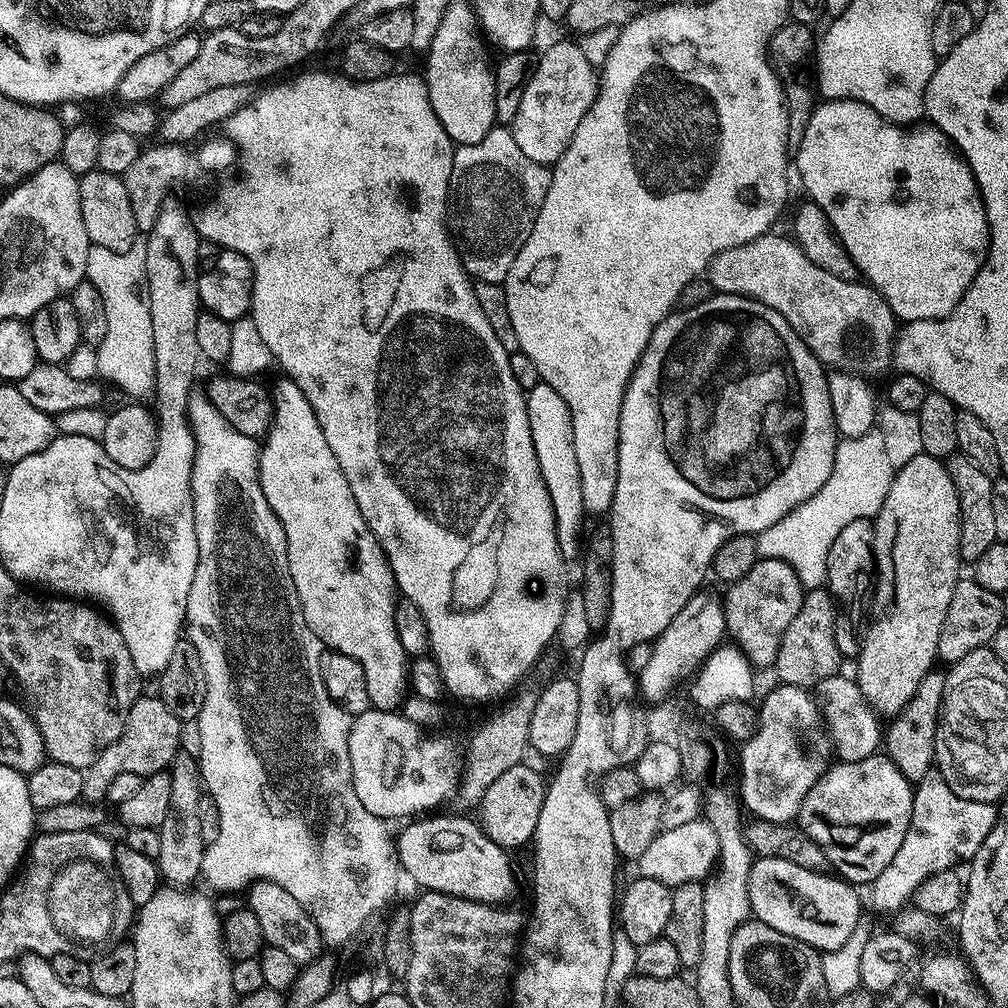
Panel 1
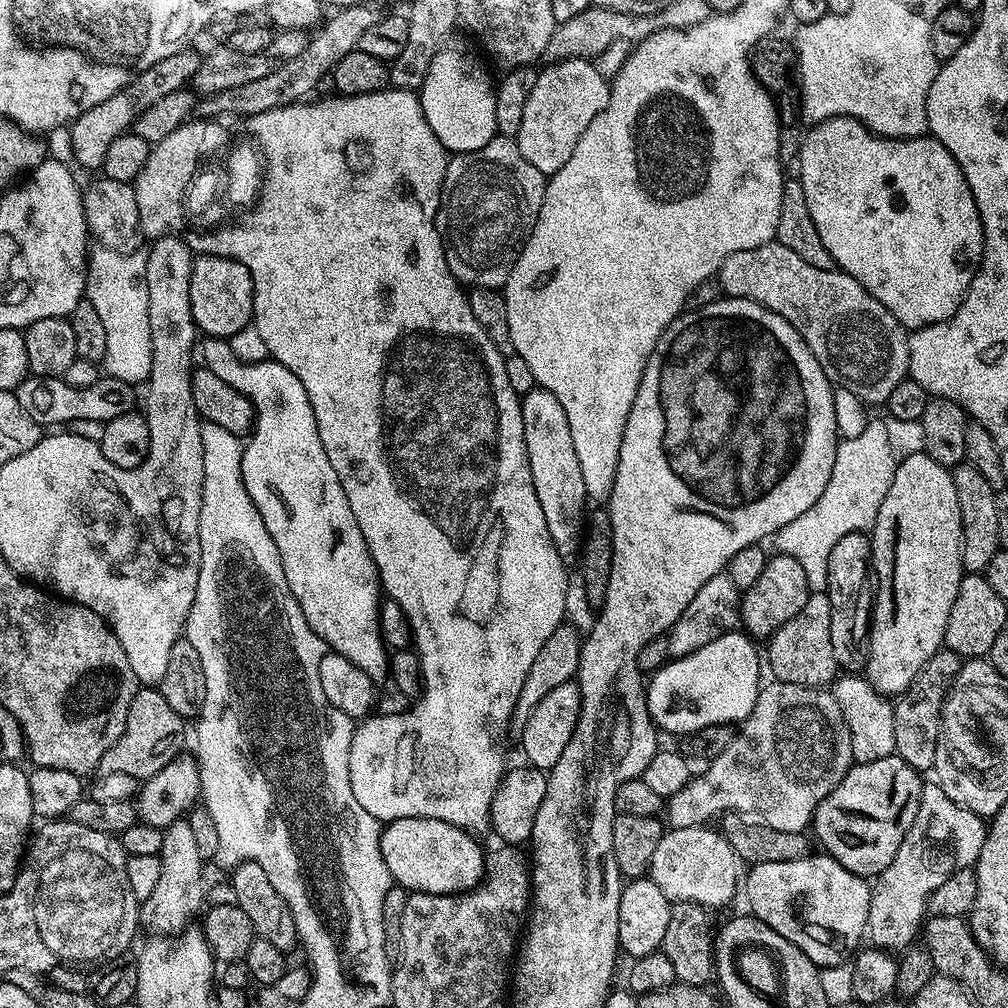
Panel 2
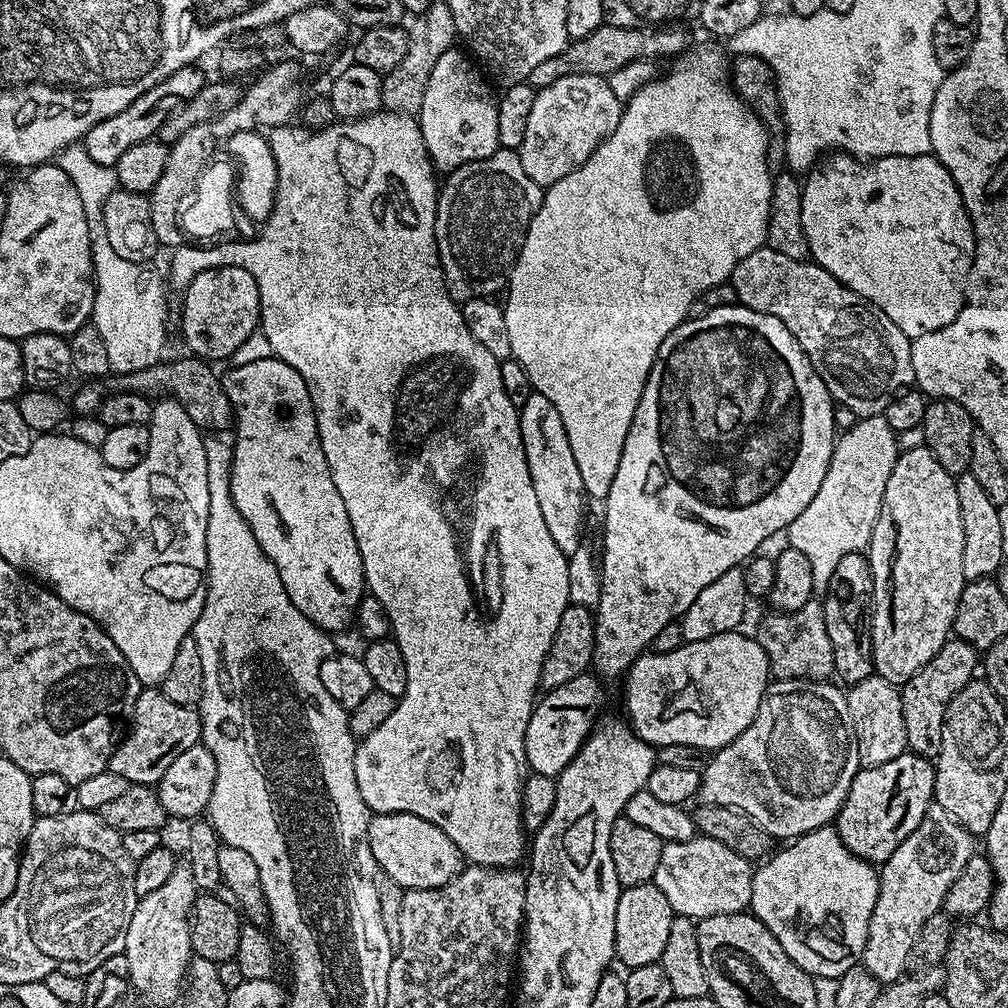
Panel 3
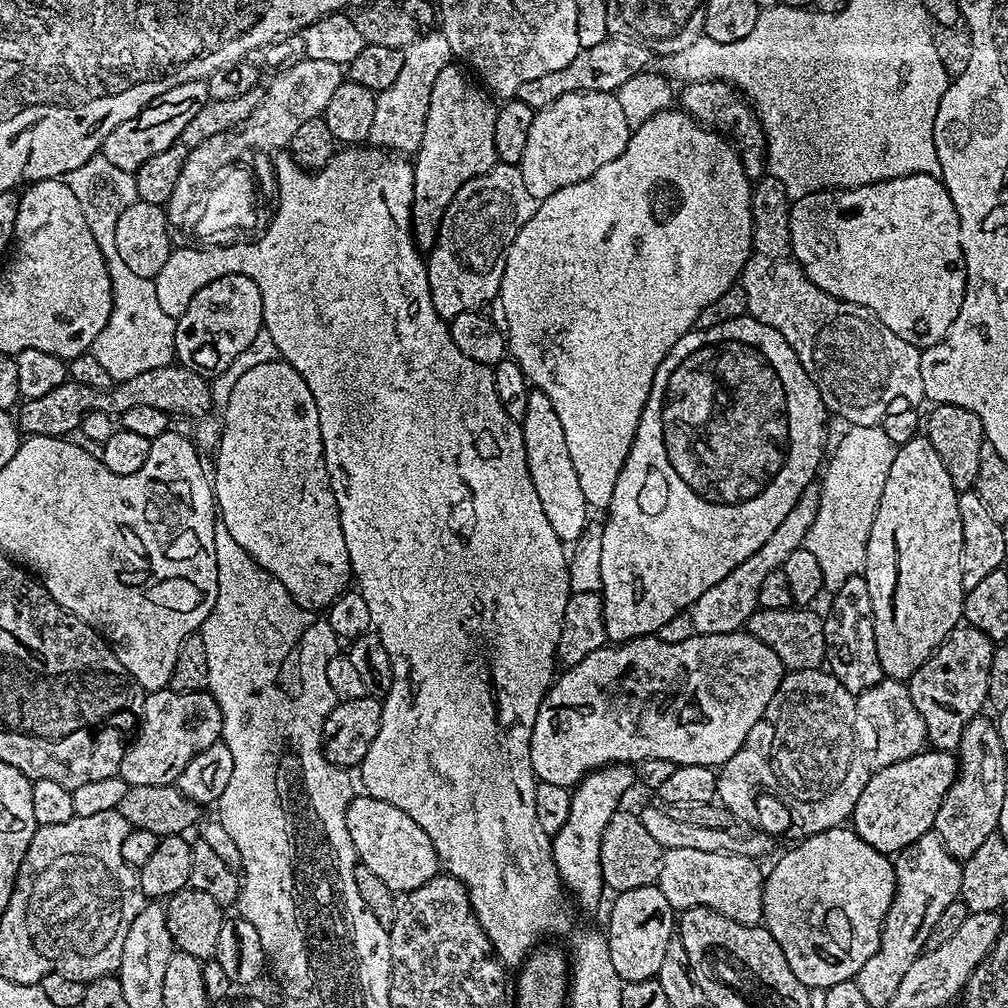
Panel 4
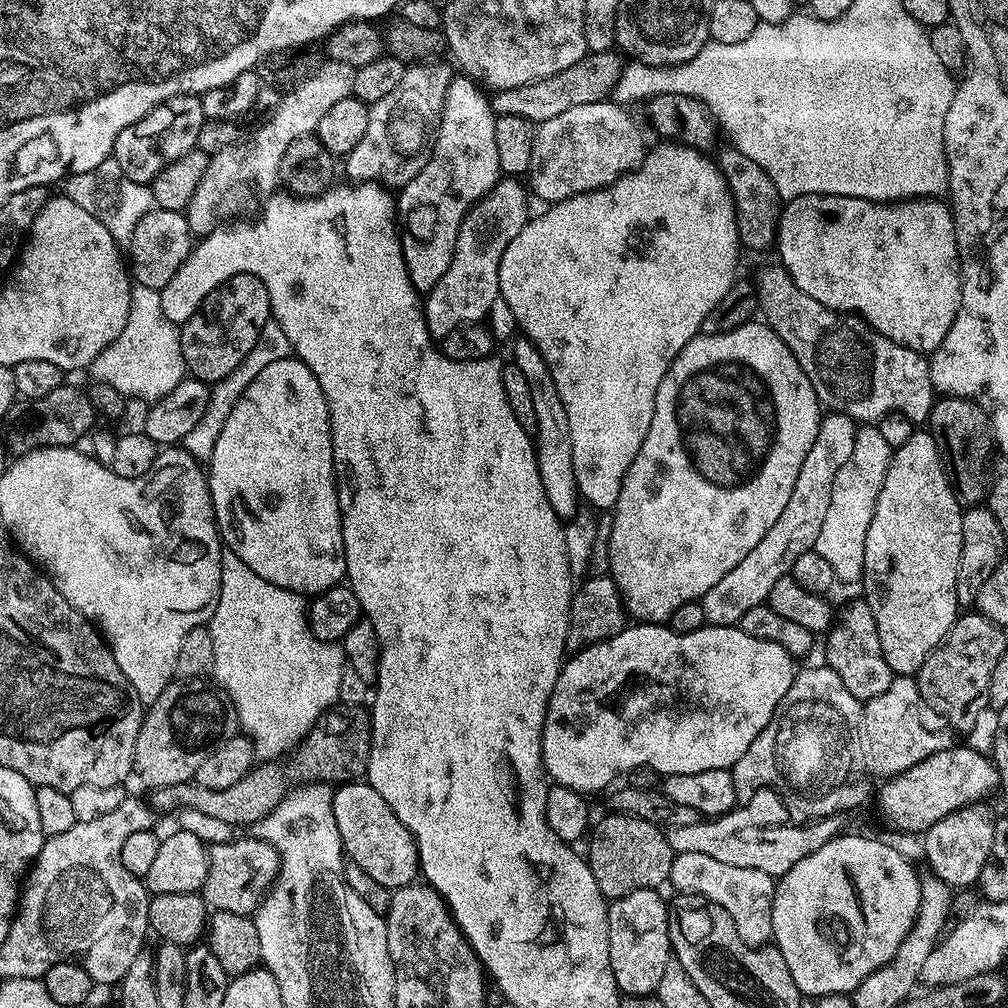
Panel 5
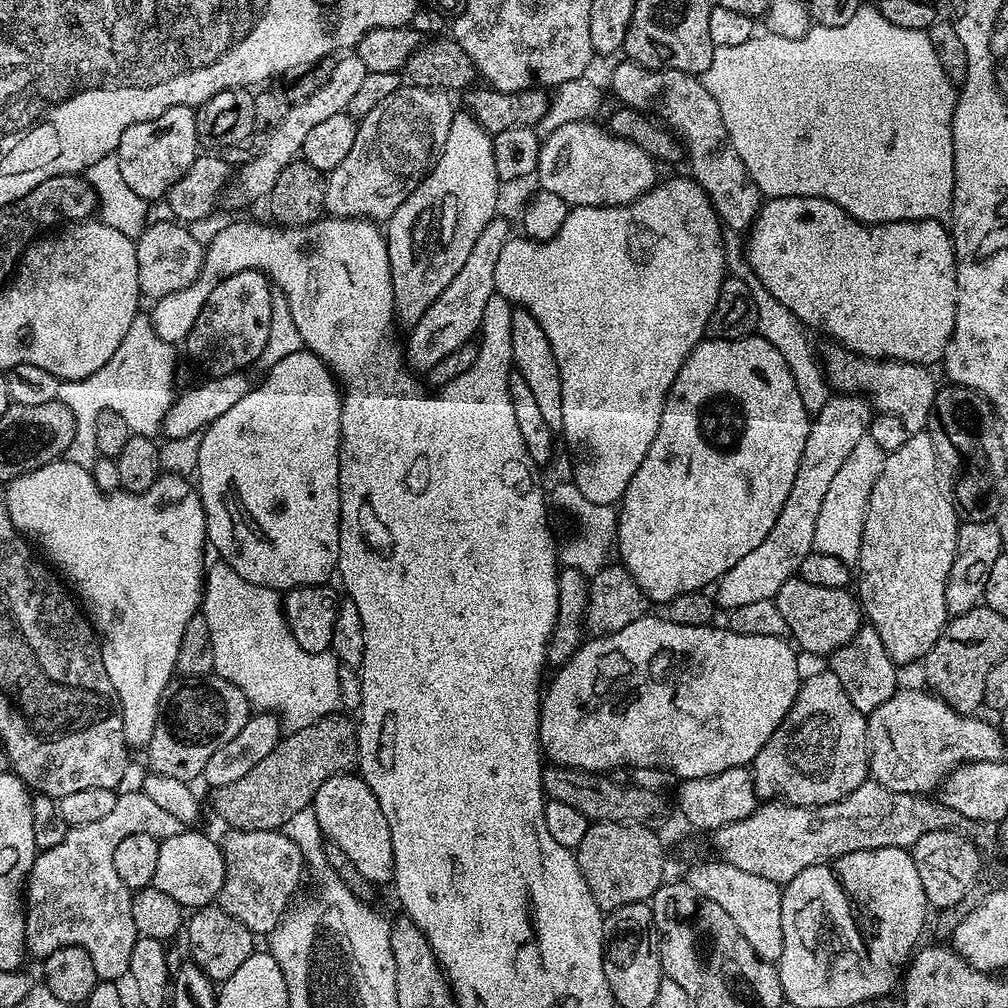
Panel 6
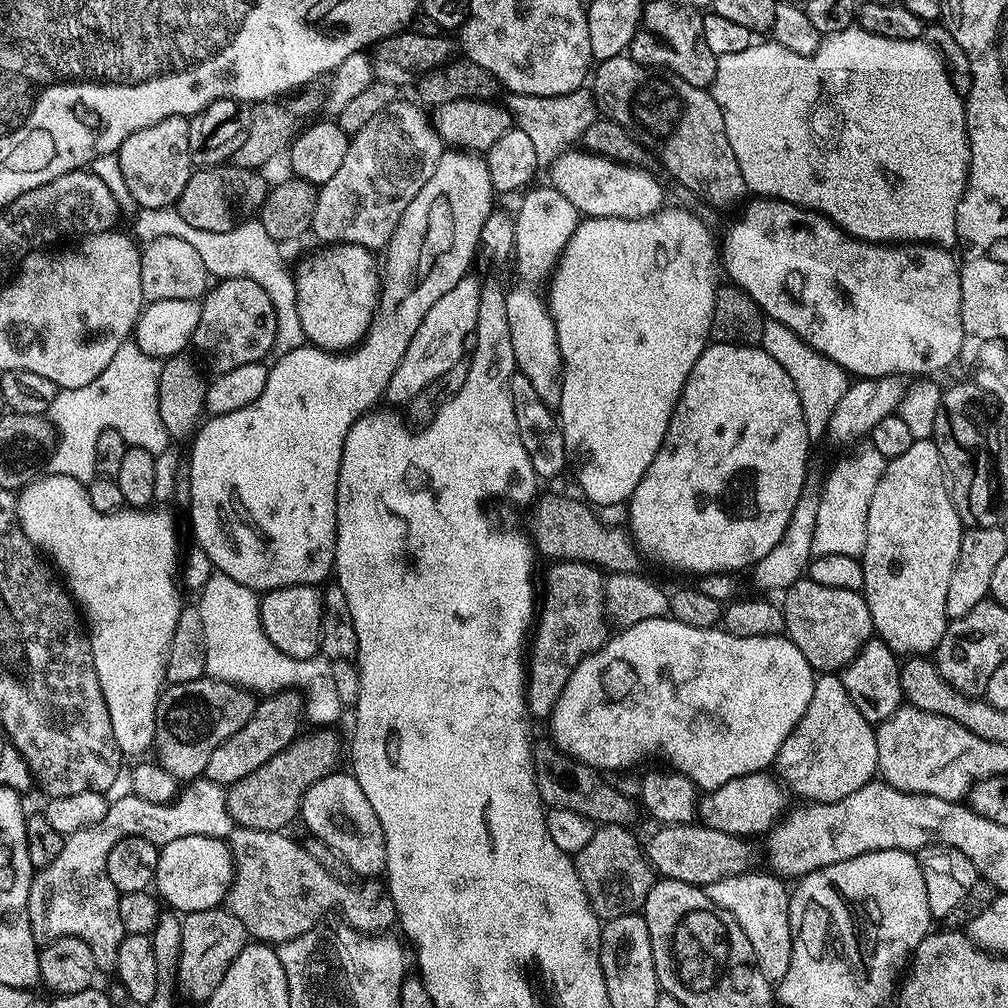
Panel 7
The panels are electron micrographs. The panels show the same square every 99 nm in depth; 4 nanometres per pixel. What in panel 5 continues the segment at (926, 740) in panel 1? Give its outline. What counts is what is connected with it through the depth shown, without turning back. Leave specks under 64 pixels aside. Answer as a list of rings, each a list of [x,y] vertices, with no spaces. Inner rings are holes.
[[[975,610],[957,615],[951,630],[944,635],[944,641],[930,653],[926,662],[922,662],[916,673],[914,679],[922,698],[946,718],[953,733],[970,731],[986,709],[990,674],[994,674],[998,658],[1006,651],[1004,632],[1001,625],[990,622]]]

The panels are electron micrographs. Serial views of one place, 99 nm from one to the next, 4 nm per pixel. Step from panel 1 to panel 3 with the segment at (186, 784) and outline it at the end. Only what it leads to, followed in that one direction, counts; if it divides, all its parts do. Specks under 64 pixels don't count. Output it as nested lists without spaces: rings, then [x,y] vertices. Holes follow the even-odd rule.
[[[177,863],[174,874],[158,890],[139,897],[130,930],[126,930],[123,956],[128,959],[131,987],[148,1004],[172,1004],[181,999],[188,962],[192,959],[192,908],[198,889],[187,863]]]

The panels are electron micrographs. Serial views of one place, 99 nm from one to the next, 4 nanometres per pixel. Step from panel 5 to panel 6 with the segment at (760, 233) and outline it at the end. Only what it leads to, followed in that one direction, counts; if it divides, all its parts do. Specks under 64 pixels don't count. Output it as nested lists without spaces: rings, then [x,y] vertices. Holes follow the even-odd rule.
[[[623,62],[612,72],[612,92],[621,105],[637,108],[659,118],[676,133],[686,149],[686,164],[692,167],[691,179],[697,180],[712,199],[721,225],[747,233],[760,213],[762,197],[758,186],[746,170],[746,162],[738,158],[738,150],[729,142],[722,110],[714,102],[714,94],[706,90],[703,79],[693,73],[673,68],[646,68],[643,64]]]

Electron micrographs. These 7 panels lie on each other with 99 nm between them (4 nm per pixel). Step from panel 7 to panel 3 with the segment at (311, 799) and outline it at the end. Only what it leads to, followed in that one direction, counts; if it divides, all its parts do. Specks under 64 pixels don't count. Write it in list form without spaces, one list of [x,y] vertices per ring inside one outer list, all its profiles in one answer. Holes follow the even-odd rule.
[[[382,812],[373,815],[368,822],[368,841],[370,850],[376,859],[376,867],[387,879],[393,880],[402,889],[409,888],[437,888],[449,884],[462,870],[462,857],[458,846],[438,830],[426,818],[418,818],[414,814],[405,812]]]

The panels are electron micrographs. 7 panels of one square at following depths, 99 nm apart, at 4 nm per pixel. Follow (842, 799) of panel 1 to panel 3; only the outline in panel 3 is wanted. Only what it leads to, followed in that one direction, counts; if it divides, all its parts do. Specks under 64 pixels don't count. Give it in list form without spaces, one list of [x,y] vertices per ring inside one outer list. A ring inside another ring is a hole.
[[[907,750],[890,762],[882,762],[882,766],[861,767],[834,821],[840,840],[858,859],[867,860],[873,866],[883,864],[890,854],[894,854],[894,850],[898,850],[898,846],[902,846],[902,842],[906,842],[906,838],[910,838],[910,834],[914,834],[914,830],[918,830],[918,822],[922,822],[926,810],[934,803],[935,781],[933,761],[927,756],[915,756]]]

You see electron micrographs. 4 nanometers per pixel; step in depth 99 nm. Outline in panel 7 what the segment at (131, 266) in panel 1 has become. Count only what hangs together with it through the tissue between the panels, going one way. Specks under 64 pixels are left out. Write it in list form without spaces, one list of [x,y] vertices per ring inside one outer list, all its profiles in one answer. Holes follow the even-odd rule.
[[[125,342],[118,346],[118,354],[110,358],[106,370],[94,378],[94,382],[86,382],[86,386],[62,388],[57,391],[54,402],[47,412],[56,431],[56,446],[46,461],[46,468],[51,475],[69,476],[81,482],[88,482],[96,476],[96,447],[98,438],[103,432],[116,430],[128,445],[144,448],[150,453],[159,454],[170,448],[170,437],[162,424],[158,412],[158,382],[161,361],[147,354],[134,342]]]

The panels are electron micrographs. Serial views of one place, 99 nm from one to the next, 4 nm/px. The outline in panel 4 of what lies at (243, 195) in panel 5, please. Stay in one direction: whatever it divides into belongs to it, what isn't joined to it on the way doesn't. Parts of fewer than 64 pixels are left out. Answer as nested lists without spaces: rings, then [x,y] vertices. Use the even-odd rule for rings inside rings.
[[[305,58],[296,64],[281,68],[271,78],[273,80],[264,88],[262,102],[256,107],[254,114],[250,114],[250,118],[244,121],[242,130],[214,134],[206,138],[206,142],[188,149],[182,174],[178,174],[178,182],[175,183],[174,192],[170,194],[166,205],[168,222],[172,225],[169,227],[168,237],[171,238],[173,245],[180,246],[185,243],[185,229],[180,227],[183,225],[185,209],[187,205],[192,204],[198,189],[203,182],[208,181],[213,169],[220,168],[220,164],[234,162],[242,154],[242,150],[254,148],[261,153],[272,154],[277,150],[287,149],[302,122],[310,122],[310,118],[315,116],[323,117],[326,102],[330,102],[334,90],[338,90],[340,85],[342,68],[334,62],[318,62]]]

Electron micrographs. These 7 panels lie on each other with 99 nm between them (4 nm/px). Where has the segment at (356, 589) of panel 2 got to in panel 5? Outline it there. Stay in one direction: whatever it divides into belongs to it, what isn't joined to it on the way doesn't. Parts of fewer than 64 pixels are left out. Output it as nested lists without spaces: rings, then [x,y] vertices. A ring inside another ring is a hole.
[[[289,358],[282,362],[270,362],[266,370],[246,386],[246,390],[235,397],[236,405],[227,409],[228,417],[222,432],[218,434],[218,442],[214,445],[212,459],[206,464],[208,489],[216,515],[216,529],[220,532],[223,547],[229,552],[238,554],[258,578],[266,578],[266,582],[274,582],[274,586],[288,588],[299,592],[305,598],[320,595],[321,592],[337,587],[345,579],[344,570],[344,539],[342,538],[342,522],[340,521],[340,503],[336,493],[336,467],[332,457],[332,431],[330,430],[330,414],[328,403],[322,394],[322,386],[318,386],[318,378],[301,360]]]

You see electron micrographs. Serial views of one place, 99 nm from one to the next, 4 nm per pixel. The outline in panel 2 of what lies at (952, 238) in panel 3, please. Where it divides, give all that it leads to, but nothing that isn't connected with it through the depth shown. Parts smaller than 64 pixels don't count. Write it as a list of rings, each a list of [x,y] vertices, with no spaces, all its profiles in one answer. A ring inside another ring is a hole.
[[[835,116],[820,124],[812,124],[809,129],[809,132],[807,129],[803,133],[800,145],[798,179],[804,191],[806,210],[814,222],[814,230],[818,230],[818,238],[822,238],[822,246],[826,246],[833,265],[854,278],[874,298],[878,298],[878,302],[882,302],[882,306],[886,306],[886,310],[890,310],[890,314],[894,314],[894,318],[898,318],[906,330],[925,328],[949,320],[964,301],[970,282],[976,276],[980,260],[984,257],[984,227],[980,211],[954,154],[950,154],[950,150],[946,150],[946,146],[942,146],[942,142],[938,142],[931,134],[912,136],[909,140],[891,140],[889,136],[877,136],[863,122],[849,116]]]

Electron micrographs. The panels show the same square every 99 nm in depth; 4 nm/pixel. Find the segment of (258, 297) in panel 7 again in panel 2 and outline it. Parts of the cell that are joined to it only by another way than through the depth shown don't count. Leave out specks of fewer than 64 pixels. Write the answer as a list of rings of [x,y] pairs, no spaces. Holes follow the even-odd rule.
[[[197,255],[190,274],[190,314],[208,338],[231,338],[254,320],[254,282],[242,262],[225,256]]]

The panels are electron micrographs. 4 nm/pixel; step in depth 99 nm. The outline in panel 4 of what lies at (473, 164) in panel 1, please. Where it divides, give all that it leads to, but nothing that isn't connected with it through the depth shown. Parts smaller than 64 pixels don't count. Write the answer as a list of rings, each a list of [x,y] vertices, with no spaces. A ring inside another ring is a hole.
[[[496,163],[493,168],[470,178],[454,194],[450,206],[440,219],[440,229],[436,235],[436,244],[427,253],[428,281],[432,291],[434,310],[446,321],[452,321],[458,314],[466,314],[483,309],[497,299],[502,286],[502,274],[506,266],[506,254],[518,238],[518,230],[530,222],[536,213],[537,201],[530,190],[526,190],[526,182],[522,182],[522,174],[515,164]]]

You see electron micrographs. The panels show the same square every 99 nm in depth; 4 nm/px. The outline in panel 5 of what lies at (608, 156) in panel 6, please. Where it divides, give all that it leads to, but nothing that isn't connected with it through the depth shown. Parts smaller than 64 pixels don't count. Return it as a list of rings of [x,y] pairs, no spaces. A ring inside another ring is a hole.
[[[607,99],[562,110],[562,114],[542,122],[536,128],[526,173],[531,195],[535,199],[537,196],[540,200],[548,200],[544,202],[565,200],[583,192],[607,188],[620,176],[638,168],[644,160],[646,143],[628,112],[631,111],[627,107]]]

